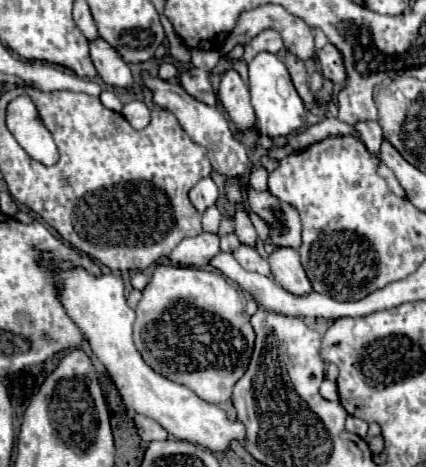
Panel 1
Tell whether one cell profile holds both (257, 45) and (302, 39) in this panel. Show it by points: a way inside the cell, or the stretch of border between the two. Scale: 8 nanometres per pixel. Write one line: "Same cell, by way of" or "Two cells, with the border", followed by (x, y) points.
Two cells, with the border (244, 45), (251, 42), (262, 30), (271, 28), (280, 33), (284, 50)

